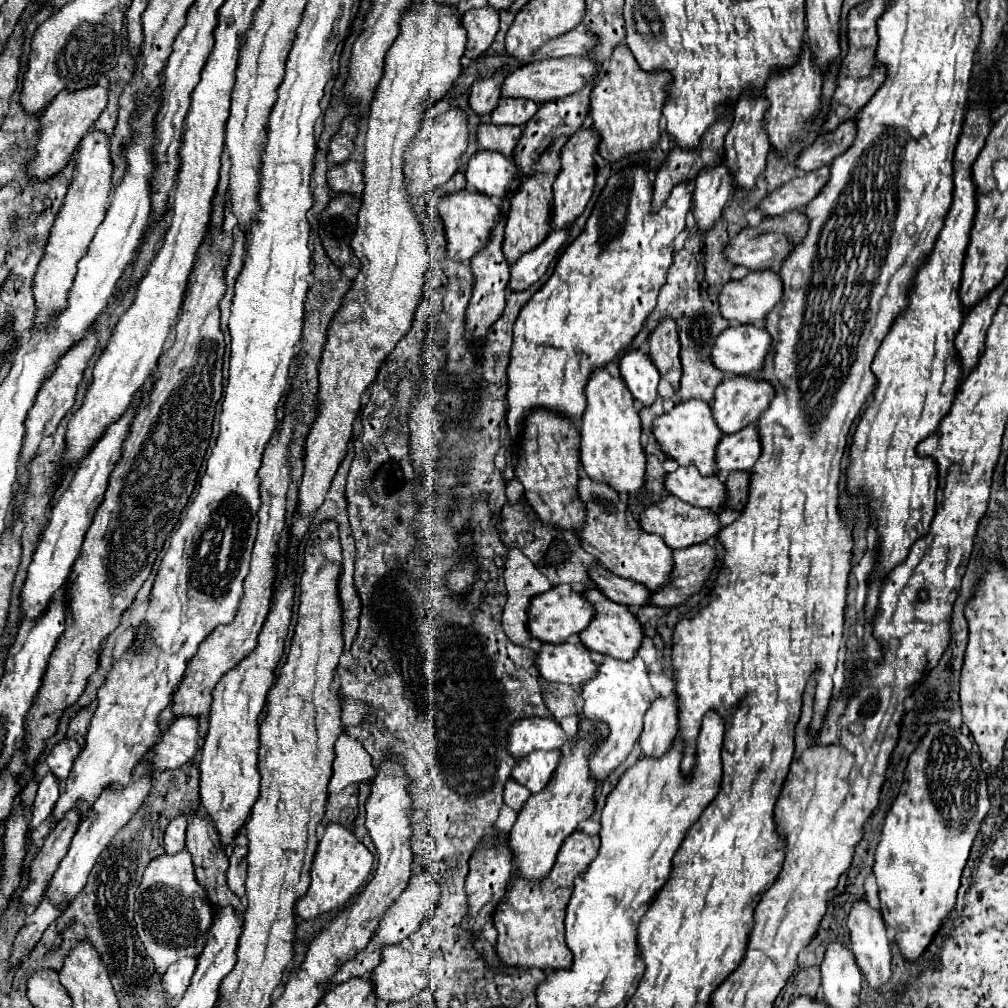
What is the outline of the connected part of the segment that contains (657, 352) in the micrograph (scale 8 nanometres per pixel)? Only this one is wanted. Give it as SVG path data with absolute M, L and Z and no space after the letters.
M661 320L649 334L649 356L657 366L661 378L665 378L675 390L681 380L681 360L679 360L679 334L675 320Z

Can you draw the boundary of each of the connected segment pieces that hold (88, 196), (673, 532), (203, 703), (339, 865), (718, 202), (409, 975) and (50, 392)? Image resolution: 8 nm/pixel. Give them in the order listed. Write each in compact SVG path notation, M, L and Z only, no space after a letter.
M91 128L89 134L81 140L77 152L73 154L73 160L75 160L73 182L67 190L67 198L63 200L63 208L59 210L59 216L55 218L51 236L45 246L45 254L33 276L33 298L37 306L33 328L47 326L51 322L51 316L55 316L53 312L57 312L59 308L63 308L63 304L67 304L67 292L71 290L71 284L75 280L77 262L87 254L87 248L99 224L103 222L103 216L109 206L113 162L109 154L107 134Z
M667 496L665 500L659 500L659 502L643 508L641 514L639 514L639 526L645 532L659 534L665 540L665 544L669 548L673 548L673 550L687 548L687 546L693 546L693 544L701 544L707 538L717 536L717 532L721 528L717 512L705 510L705 508L695 508L695 506L683 502L683 500L675 498L675 496Z
M285 412L285 418L281 422L281 428L273 434L273 438L267 444L267 450L263 454L263 466L259 470L261 478L261 508L259 508L259 532L251 556L251 570L247 574L247 580L243 582L243 600L239 602L239 612L235 612L235 620L231 624L215 628L203 644L199 644L199 652L189 660L189 666L183 674L183 680L173 694L175 700L175 718L179 716L191 716L201 718L209 716L211 710L211 692L221 680L221 676L231 670L239 660L243 660L247 654L251 654L257 646L257 636L261 632L261 626L267 618L267 612L271 608L271 594L273 594L273 580L275 580L275 556L277 556L277 540L281 530L285 528L285 502L287 502L287 490L291 486L289 476L289 442L291 432L295 426L295 418Z
M333 822L325 828L323 838L319 840L313 866L311 866L311 884L303 898L295 902L295 912L303 920L315 918L319 914L339 910L353 900L353 896L363 888L373 868L373 854L355 838L351 830Z
M719 164L719 168L707 168L707 172L701 172L695 178L693 216L701 232L707 232L717 222L729 198L731 198L731 176L727 176L727 168L723 168L723 164Z
M401 944L387 946L381 952L381 962L369 976L377 998L387 1002L409 1000L419 994L427 984L427 976L413 966L411 952Z
M89 330L87 336L85 336L85 340L81 340L75 348L71 348L65 356L59 358L55 372L43 382L43 388L39 390L33 408L31 408L31 412L27 414L27 436L23 438L23 452L21 452L21 456L19 456L19 464L29 464L29 462L33 460L33 456L37 454L39 442L41 442L45 436L51 436L51 434L55 432L57 424L61 422L61 418L71 410L71 406L73 406L73 402L75 402L77 384L81 382L83 370L85 370L89 358L93 356L93 352L95 352L95 344L97 344L97 334Z

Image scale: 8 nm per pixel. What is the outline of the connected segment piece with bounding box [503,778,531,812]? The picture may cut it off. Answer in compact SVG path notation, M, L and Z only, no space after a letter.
M513 778L507 780L505 784L505 794L503 794L503 800L507 802L507 806L511 806L515 812L519 812L523 808L523 804L527 802L527 798L531 796L531 792L527 792L527 788L523 788L521 784L517 784Z

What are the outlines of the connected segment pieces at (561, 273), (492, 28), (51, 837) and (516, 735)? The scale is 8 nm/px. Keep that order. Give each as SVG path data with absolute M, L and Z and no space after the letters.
M645 162L627 164L609 176L583 232L565 248L555 264L551 278L541 286L541 290L531 296L515 320L511 362L507 368L507 422L513 448L521 436L523 418L533 408L549 408L575 420L581 418L585 412L585 384L591 372L595 368L607 366L607 362L615 360L631 346L633 338L643 328L645 318L657 304L657 294L667 280L667 270L673 264L673 240L685 228L685 218L691 208L691 192L693 182L683 180L683 184L673 188L663 206L653 212L653 184L649 180L649 168Z
M491 6L469 10L463 16L463 26L467 30L467 46L463 56L475 60L493 44L495 34L499 32L499 12Z
M67 812L67 816L61 820L61 824L55 826L47 834L39 854L31 862L31 882L27 884L27 888L23 892L23 904L27 908L37 906L37 902L41 900L59 860L65 856L65 852L71 844L71 836L75 834L77 824L79 824L77 812Z
M527 718L511 724L509 752L517 760L533 750L557 750L567 742L567 734L551 718Z

